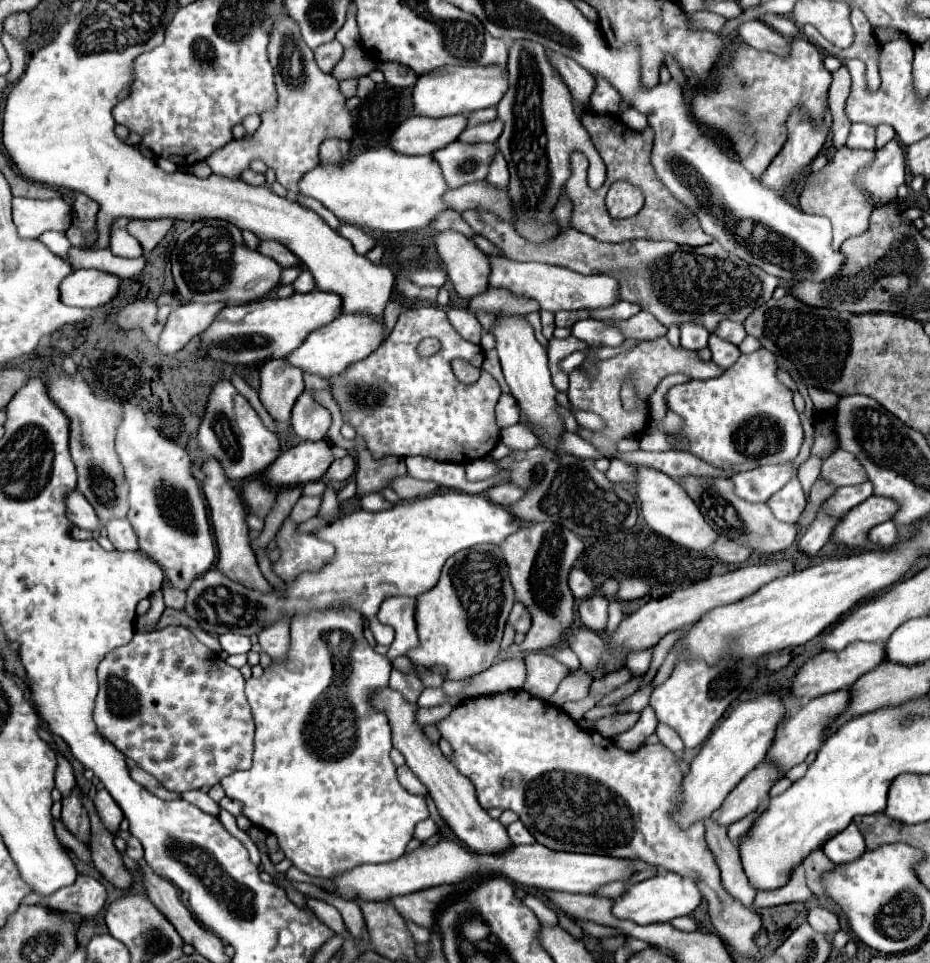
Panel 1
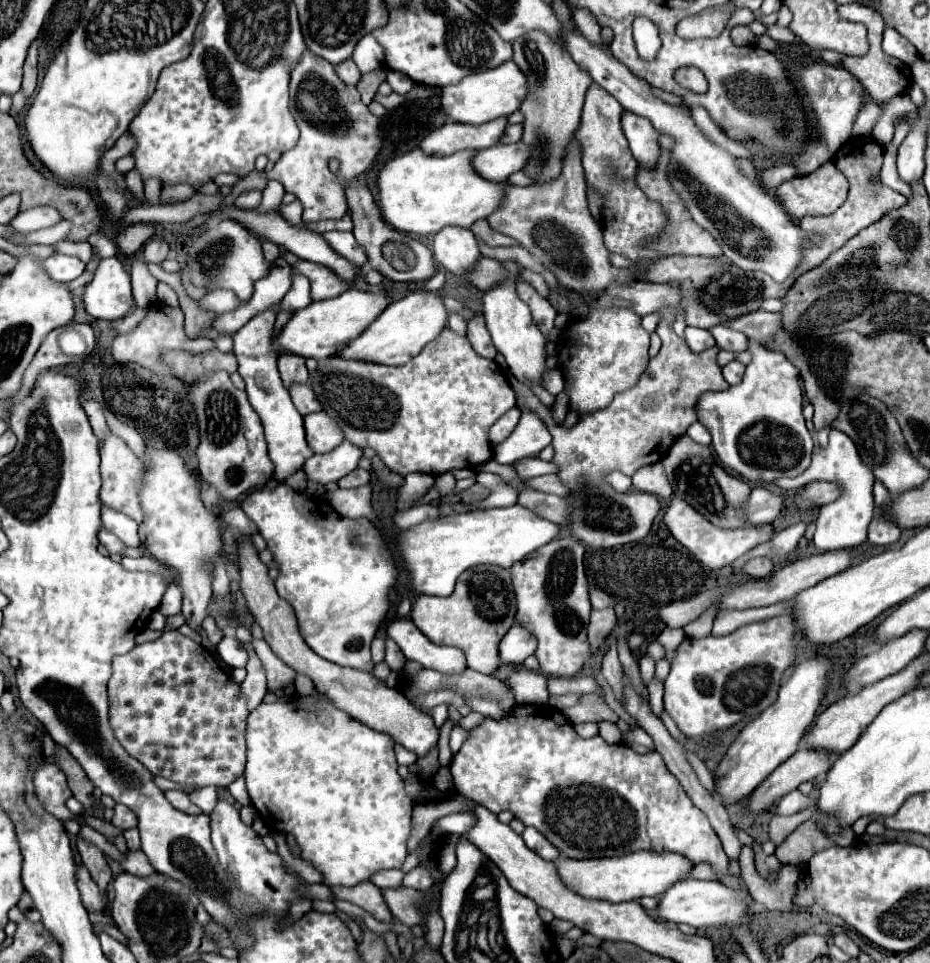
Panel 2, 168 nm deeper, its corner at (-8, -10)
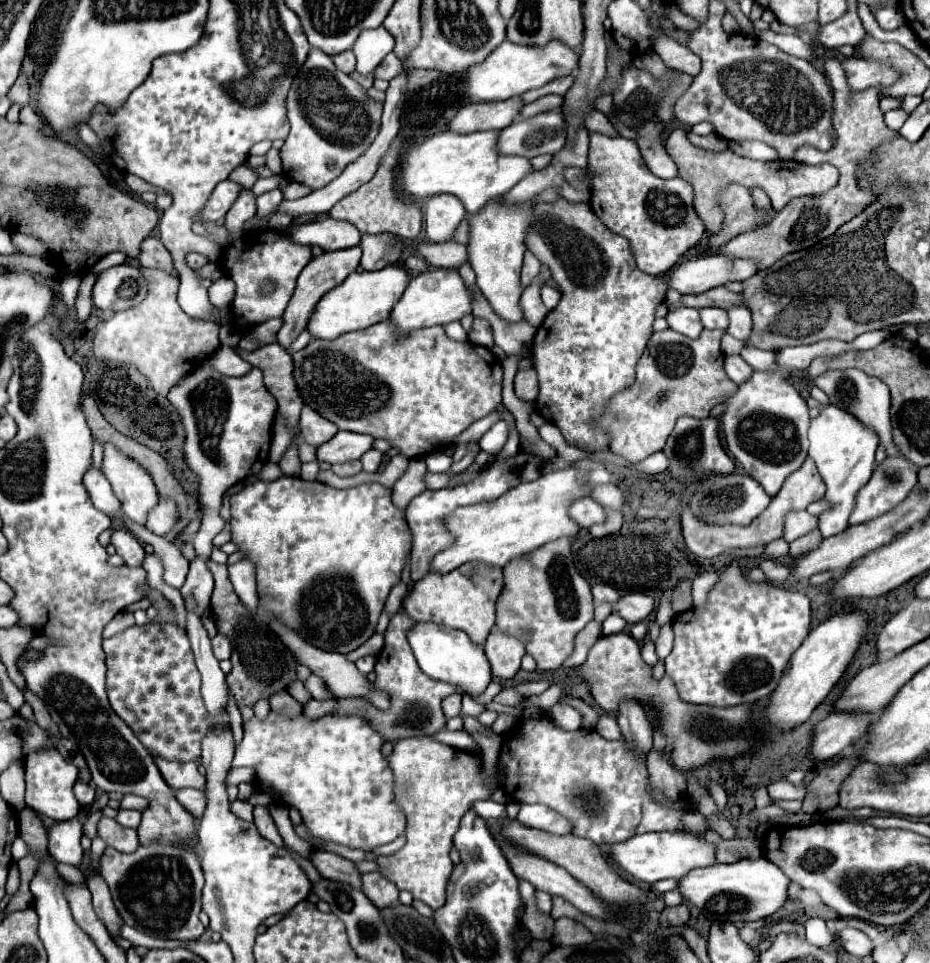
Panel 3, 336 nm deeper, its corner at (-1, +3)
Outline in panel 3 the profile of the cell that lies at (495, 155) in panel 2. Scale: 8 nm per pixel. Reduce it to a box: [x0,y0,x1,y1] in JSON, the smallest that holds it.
[498,111,566,157]

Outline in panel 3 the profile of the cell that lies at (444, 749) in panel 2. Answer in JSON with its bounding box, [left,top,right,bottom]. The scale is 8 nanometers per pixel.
[378,737,500,909]

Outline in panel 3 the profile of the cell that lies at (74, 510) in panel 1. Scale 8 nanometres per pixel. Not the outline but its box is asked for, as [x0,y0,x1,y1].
[110,529,144,565]

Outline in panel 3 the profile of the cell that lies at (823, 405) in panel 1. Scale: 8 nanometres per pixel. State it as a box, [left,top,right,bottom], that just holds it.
[808,405,878,537]

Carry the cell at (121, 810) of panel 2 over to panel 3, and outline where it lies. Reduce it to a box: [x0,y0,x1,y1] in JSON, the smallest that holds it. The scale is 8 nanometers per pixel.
[120,795,146,811]

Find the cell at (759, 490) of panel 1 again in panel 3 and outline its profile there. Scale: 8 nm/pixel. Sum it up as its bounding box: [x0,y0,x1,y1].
[690,473,772,525]

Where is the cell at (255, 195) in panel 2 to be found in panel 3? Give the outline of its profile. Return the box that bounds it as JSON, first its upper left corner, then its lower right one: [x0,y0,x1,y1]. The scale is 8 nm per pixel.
[202,179,242,221]

